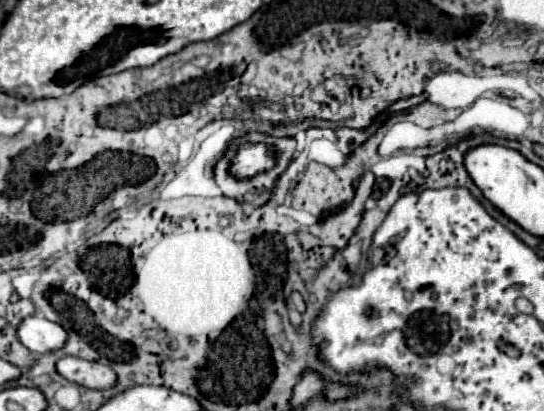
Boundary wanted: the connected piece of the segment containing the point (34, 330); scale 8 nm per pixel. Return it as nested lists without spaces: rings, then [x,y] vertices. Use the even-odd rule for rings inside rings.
[[[30,316],[28,320],[24,320],[20,324],[18,338],[32,352],[48,354],[66,344],[68,332],[56,322],[50,322],[46,318],[38,318],[38,316]],[[44,344],[48,344],[48,346],[44,346]]]

